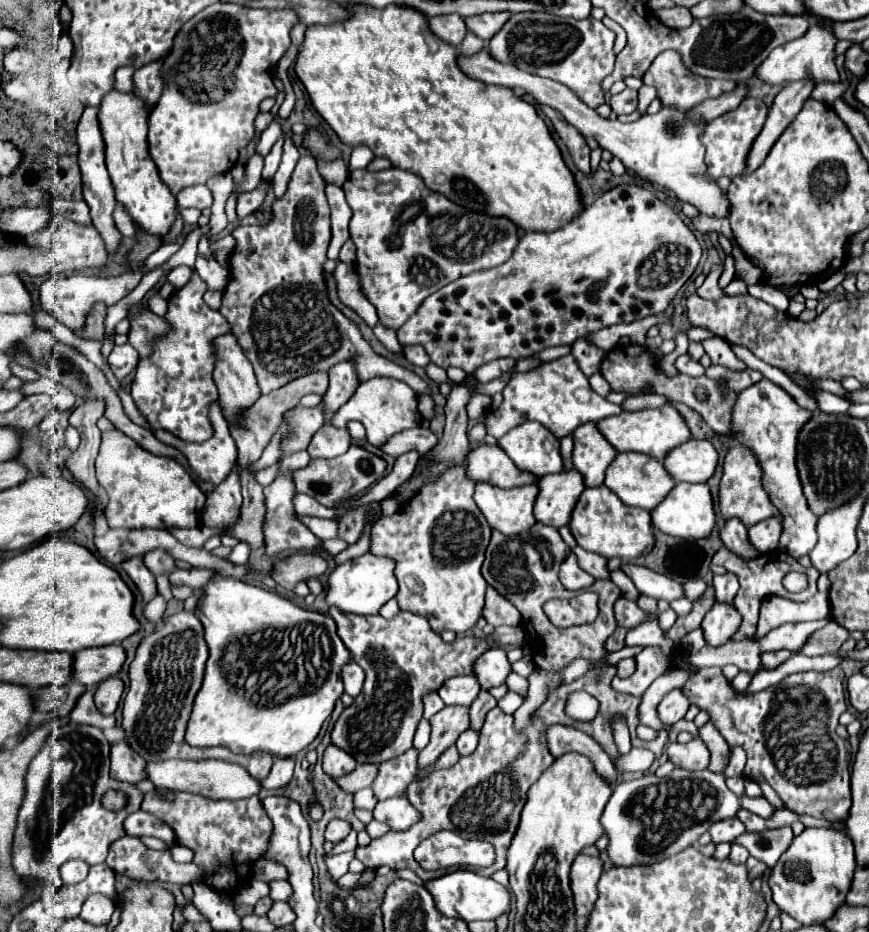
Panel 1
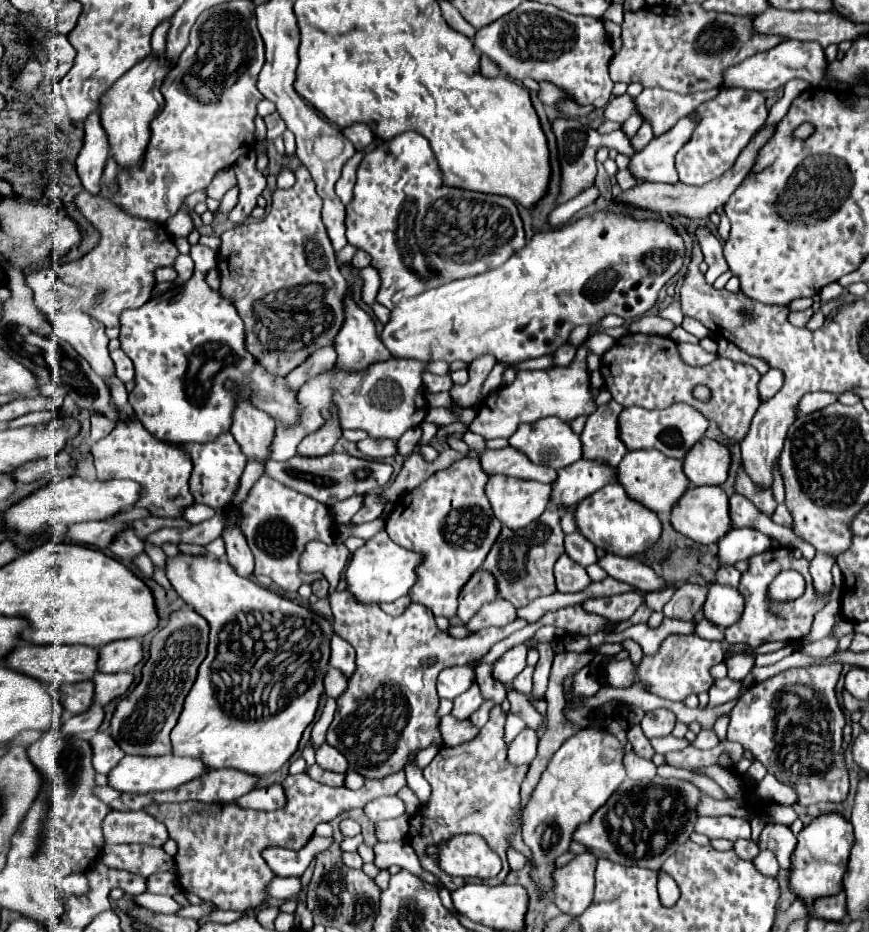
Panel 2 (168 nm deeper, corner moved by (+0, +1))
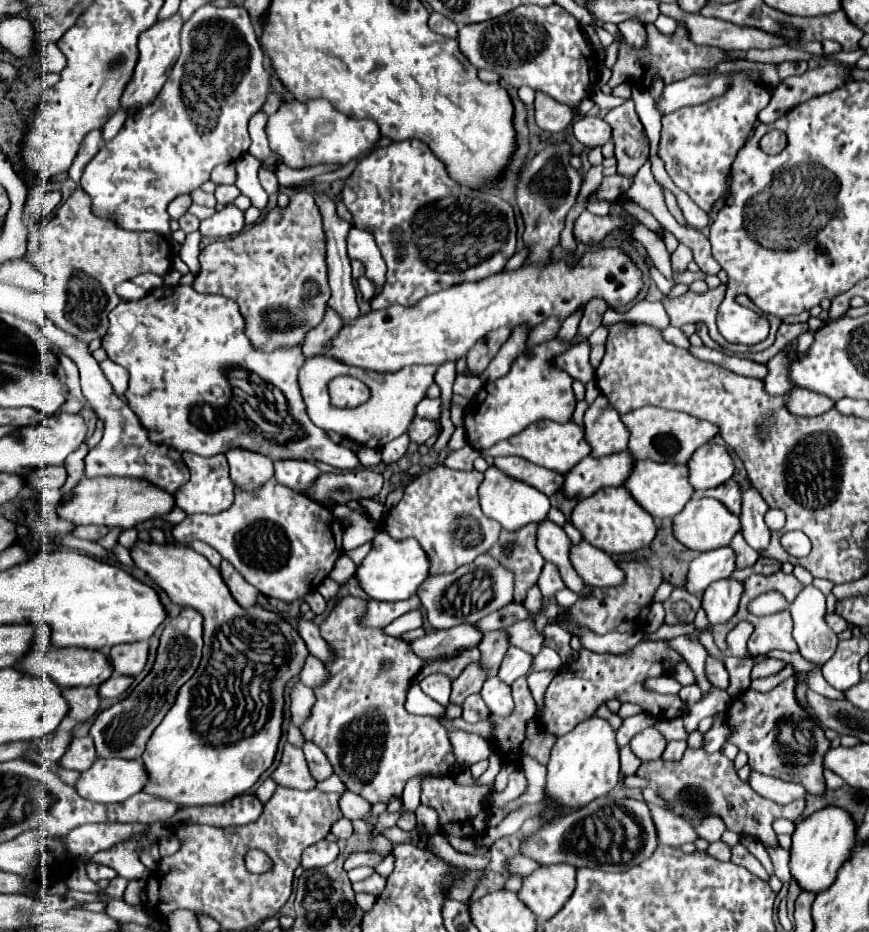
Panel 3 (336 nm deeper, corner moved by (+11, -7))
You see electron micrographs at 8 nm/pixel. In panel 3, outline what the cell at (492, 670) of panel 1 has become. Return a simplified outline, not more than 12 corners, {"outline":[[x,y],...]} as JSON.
{"outline":[[509,647],[499,667],[499,679],[513,683],[527,675],[533,655]]}

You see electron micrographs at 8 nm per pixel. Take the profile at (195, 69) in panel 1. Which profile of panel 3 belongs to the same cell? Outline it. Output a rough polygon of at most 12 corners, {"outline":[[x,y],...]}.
{"outline":[[199,7],[157,99],[91,159],[93,211],[167,205],[251,145],[271,73],[245,7]]}

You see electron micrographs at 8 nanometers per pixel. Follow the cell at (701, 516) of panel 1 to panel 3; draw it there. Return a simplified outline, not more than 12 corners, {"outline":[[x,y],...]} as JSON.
{"outline":[[693,497],[673,517],[687,549],[729,545],[739,517],[717,499]]}

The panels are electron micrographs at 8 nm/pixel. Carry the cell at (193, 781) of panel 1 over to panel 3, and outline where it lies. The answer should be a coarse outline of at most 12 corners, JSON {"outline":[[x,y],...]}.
{"outline":[[97,757],[75,791],[117,803],[147,783],[143,763]]}

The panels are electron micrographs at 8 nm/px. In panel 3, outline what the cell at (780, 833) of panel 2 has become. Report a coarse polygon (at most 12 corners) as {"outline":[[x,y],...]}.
{"outline":[[783,847],[767,849],[775,875],[789,883],[789,853]]}

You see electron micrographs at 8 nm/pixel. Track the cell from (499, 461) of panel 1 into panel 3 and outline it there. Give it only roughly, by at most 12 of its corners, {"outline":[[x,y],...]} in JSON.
{"outline":[[521,457],[495,465],[545,495],[563,487],[563,475]]}

